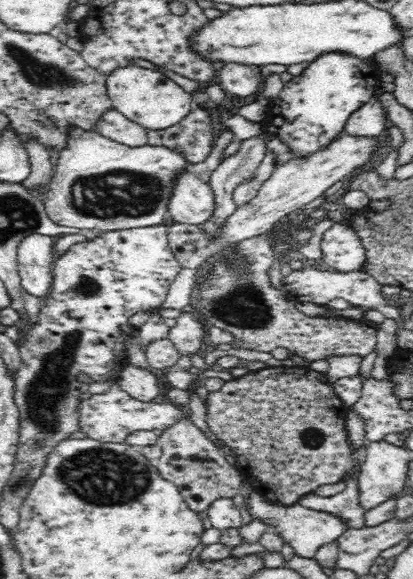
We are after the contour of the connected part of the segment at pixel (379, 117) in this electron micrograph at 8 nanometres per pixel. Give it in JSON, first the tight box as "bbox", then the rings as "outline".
{"bbox":[343,93,389,137],"outline":[[[377,93],[361,108],[350,114],[343,131],[349,136],[379,137],[388,125],[389,120]]]}

